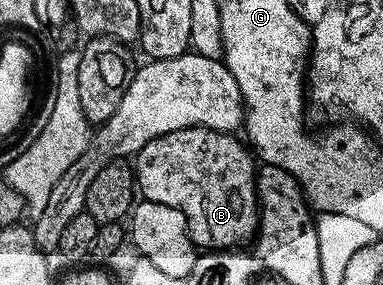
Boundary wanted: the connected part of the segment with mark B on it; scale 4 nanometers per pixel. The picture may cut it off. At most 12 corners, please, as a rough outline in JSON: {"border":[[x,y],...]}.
{"border":[[184,128],[134,159],[147,202],[200,249],[258,231],[258,167],[235,134]]}

